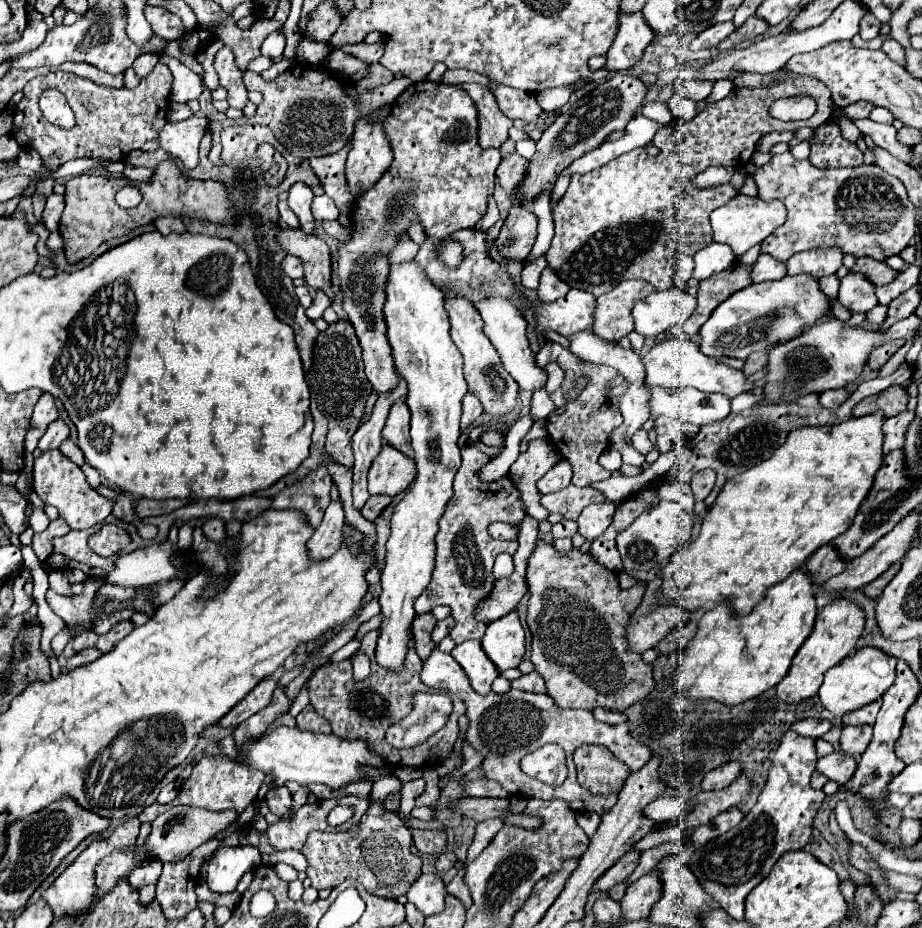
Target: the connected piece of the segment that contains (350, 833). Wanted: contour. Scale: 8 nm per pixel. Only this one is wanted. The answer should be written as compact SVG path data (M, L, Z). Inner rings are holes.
M380 800L380 802L374 802L366 810L362 820L346 832L310 832L310 836L302 848L302 854L308 860L306 874L312 880L312 886L316 890L324 890L324 888L332 890L346 878L354 878L354 880L362 882L362 886L374 896L398 898L410 890L410 884L420 876L420 868L422 868L422 860L410 852L410 846L412 846L410 830L396 814L386 814L382 808L382 800Z

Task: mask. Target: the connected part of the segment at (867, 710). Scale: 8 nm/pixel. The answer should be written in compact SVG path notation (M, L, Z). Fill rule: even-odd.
M874 702L874 704L868 704L868 706L864 706L864 708L852 712L852 714L846 714L846 716L842 718L842 722L844 722L846 726L862 726L862 724L870 724L870 726L872 726L874 720L876 720L878 710L880 710L880 702Z

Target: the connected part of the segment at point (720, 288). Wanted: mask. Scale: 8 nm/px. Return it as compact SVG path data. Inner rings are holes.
M740 262L732 264L726 272L720 272L718 276L710 276L706 280L700 282L698 288L698 306L694 310L694 314L690 316L690 320L686 320L682 324L682 330L690 336L696 338L698 336L698 328L710 318L710 314L714 312L714 308L724 302L728 296L732 296L734 292L750 286L750 266L744 266Z

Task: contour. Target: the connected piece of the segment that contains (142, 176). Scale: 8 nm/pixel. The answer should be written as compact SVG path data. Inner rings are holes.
M126 166L122 174L124 174L128 180L132 180L132 182L144 182L148 176L152 176L152 170L150 170L150 168L134 168L134 166Z

